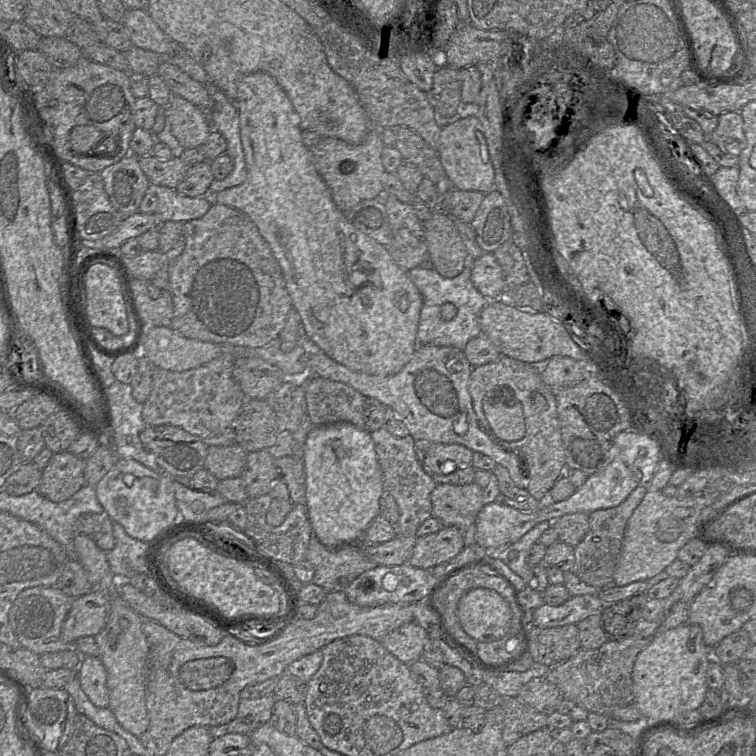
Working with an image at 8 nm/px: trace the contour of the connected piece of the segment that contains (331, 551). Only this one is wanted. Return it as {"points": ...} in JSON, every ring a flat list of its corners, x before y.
{"points":[[314,535,309,542,306,560,315,570,312,583,327,593,349,584,365,571,378,566,366,557,359,543,328,548]]}

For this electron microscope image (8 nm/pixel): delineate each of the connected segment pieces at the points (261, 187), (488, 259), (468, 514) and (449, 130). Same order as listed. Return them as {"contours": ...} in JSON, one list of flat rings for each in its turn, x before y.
{"contours":[[[255,72,244,75,238,84,237,97,234,102,240,117,241,141,245,156,247,177,239,186,227,188,216,193,212,197,212,203,219,203,234,208,244,213,258,228,260,235,268,244,273,256,277,260,291,298,293,309,295,309,302,321,308,339,319,347,328,357,338,364,350,370,363,372,372,375,387,376,398,373,412,358,417,344,417,328,420,311,423,305,423,298,408,277,408,271,399,267,390,256,387,248,362,231,355,228,344,216,333,202,331,193,316,169,312,159,310,148,302,141,301,120,295,111,293,104,282,86,276,79,265,72]],[[483,253,469,264,471,281,484,297,494,300,505,294,503,271,493,253]],[[472,482,466,485,437,484,430,495,432,516,444,526,457,527,463,535,465,547,476,544,476,518,484,506,482,493,483,488]],[[476,116,458,119,442,127,438,155,451,186,461,191,478,191,487,194,495,190,495,171,487,142]]]}

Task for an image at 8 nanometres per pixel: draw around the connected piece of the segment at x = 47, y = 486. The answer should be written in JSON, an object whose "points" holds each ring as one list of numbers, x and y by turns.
{"points":[[68,451,54,454,42,471,37,491,54,503,66,501,86,485,85,463]]}

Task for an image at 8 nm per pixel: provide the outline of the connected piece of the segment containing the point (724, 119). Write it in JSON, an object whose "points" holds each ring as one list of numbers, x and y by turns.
{"points":[[727,112,718,116,718,125,706,138,724,152,739,156,746,147,743,119,740,112]]}

